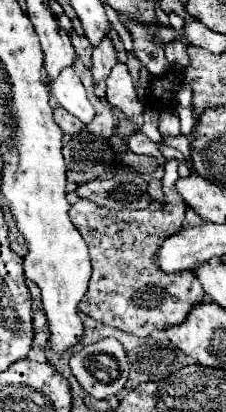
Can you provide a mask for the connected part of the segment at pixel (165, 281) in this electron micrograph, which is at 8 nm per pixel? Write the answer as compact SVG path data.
M172 159L166 163L164 177L162 177L164 201L152 201L150 207L140 209L140 211L102 209L88 199L78 199L70 207L70 211L68 211L70 221L84 237L84 241L90 249L90 257L92 257L92 279L90 279L88 291L82 297L78 309L82 313L86 313L88 317L92 317L94 321L128 331L136 337L148 337L156 329L162 331L172 325L180 325L196 305L210 301L210 297L206 297L196 273L184 271L184 273L168 275L156 265L156 249L160 247L160 241L164 241L164 237L170 237L172 233L178 233L184 227L184 211L188 205L184 205L184 199L176 191L176 181L178 181L178 161Z

